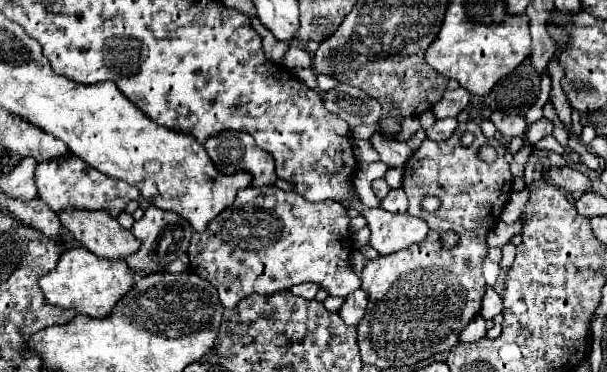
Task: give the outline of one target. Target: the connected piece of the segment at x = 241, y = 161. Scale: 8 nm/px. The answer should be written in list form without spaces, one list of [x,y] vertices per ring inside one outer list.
[[[228,130],[224,134],[216,134],[216,136],[208,138],[204,148],[220,170],[250,172],[254,176],[252,186],[256,186],[256,188],[274,186],[274,182],[278,180],[278,176],[274,172],[272,156],[268,152],[260,150],[250,134]]]

